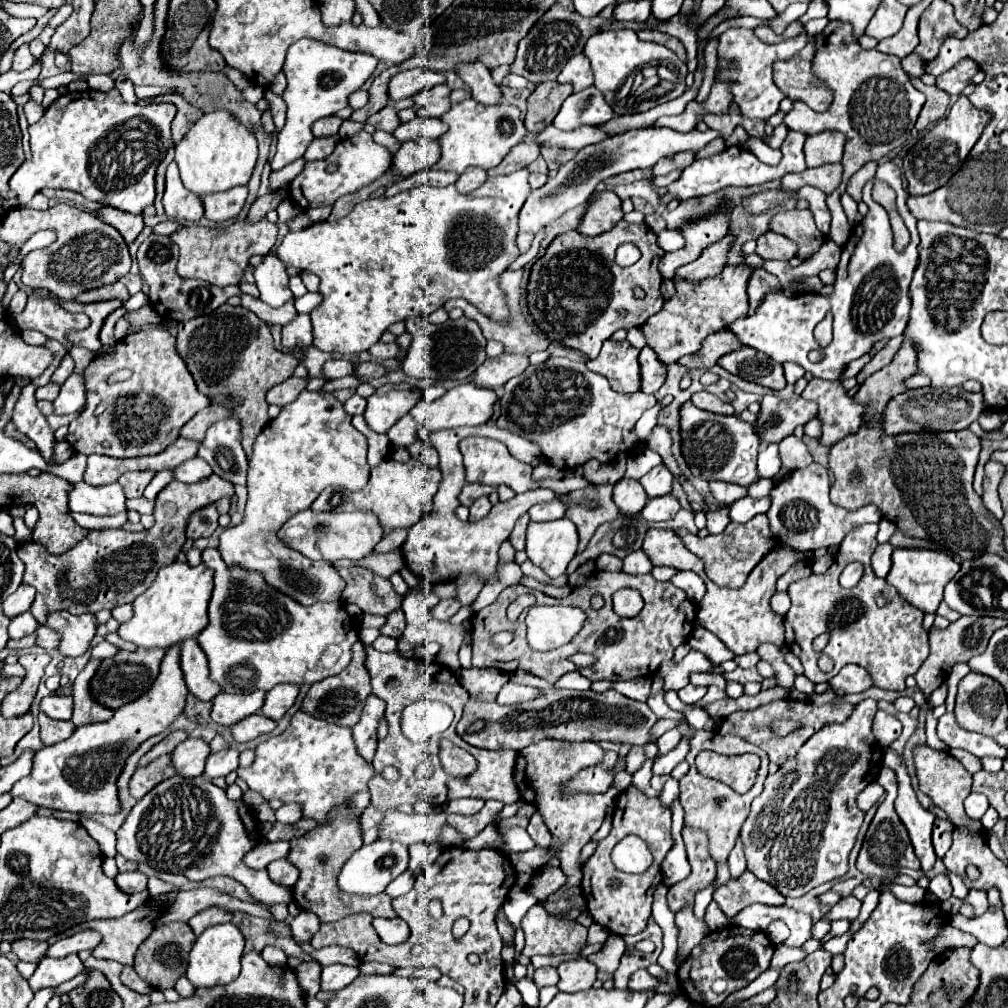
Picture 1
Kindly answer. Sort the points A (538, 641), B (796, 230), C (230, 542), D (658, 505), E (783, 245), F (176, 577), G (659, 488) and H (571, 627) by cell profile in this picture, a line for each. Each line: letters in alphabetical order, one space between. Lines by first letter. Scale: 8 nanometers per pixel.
A H
B
C
D
E
F
G

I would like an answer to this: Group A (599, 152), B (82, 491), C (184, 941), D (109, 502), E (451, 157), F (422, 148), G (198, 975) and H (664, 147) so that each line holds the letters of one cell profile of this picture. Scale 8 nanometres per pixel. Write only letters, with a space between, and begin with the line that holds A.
A H
B D
C
E
F
G

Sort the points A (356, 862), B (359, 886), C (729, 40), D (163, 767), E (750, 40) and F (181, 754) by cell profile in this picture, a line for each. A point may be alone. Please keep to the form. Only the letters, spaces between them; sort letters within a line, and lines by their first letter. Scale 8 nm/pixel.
A B
C E
D
F

